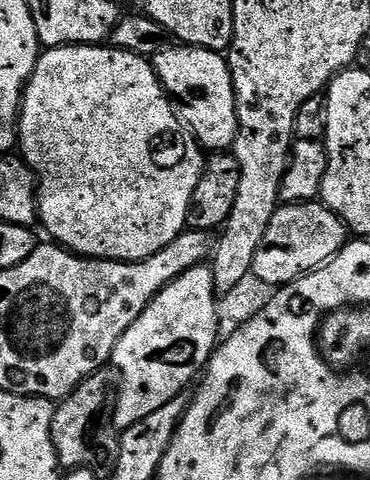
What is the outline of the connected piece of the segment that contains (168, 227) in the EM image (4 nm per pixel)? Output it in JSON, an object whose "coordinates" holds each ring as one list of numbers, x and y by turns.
{"coordinates":[[84,44,81,46,56,46,47,48,40,53,39,63,36,64,35,70,31,73,31,78,27,81,27,89,23,91,23,101,19,108,19,117,17,119,17,150,24,162,31,167,31,173,35,175,37,183,37,218,43,226,52,234,54,241,62,246,64,250,71,251,72,254,81,254,85,258,108,258,114,262,140,262,149,256,153,256,157,252,161,252,161,248,165,248,165,244,169,244,173,240,177,240,177,236,188,229,187,213,191,207,193,200,193,192,197,188,197,184,203,175,203,167,205,165,205,151,194,136,189,133,173,105,172,99,169,97,163,85,159,82,159,78,155,74,154,65,148,59,142,58,140,54,130,54,124,50,116,50,107,44]]}

